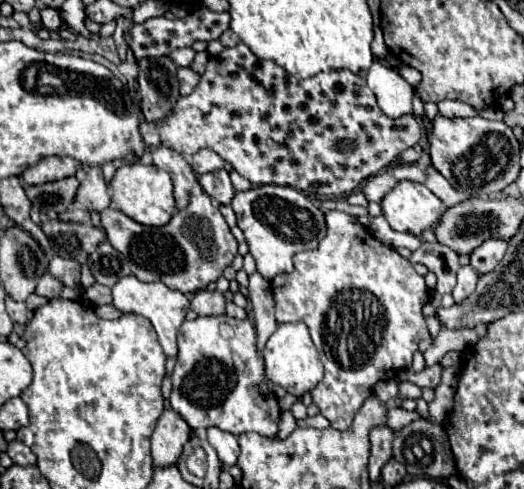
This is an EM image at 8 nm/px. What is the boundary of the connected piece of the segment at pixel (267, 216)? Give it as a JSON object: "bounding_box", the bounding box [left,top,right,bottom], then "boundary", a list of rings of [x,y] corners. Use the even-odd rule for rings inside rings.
{"bounding_box":[231,185,325,281],"boundary":[[[257,185],[249,191],[235,193],[231,207],[249,245],[249,253],[257,263],[257,273],[265,281],[271,281],[275,275],[289,273],[289,269],[293,269],[293,255],[317,249],[319,241],[325,237],[325,213],[317,209],[305,193],[293,187]]]}

